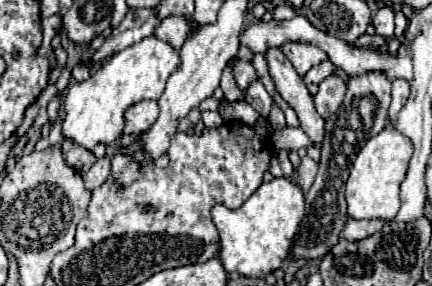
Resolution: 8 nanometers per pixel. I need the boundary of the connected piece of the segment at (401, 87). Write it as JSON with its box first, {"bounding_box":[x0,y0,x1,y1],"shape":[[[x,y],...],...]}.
{"bounding_box":[388,79,410,125],"shape":[[[394,79],[392,81],[392,105],[388,109],[388,117],[390,117],[390,125],[396,123],[396,117],[400,113],[400,109],[406,105],[410,97],[410,83],[406,79]]]}

